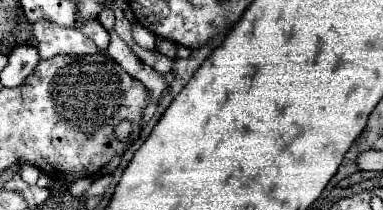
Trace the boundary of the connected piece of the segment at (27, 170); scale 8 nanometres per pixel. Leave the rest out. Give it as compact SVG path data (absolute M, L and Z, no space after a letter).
M25 163L25 165L21 165L19 173L21 173L21 177L23 177L23 181L25 181L25 183L35 185L35 183L37 183L37 177L39 177L39 173L41 173L41 171L37 171L37 167L35 167L35 165Z

